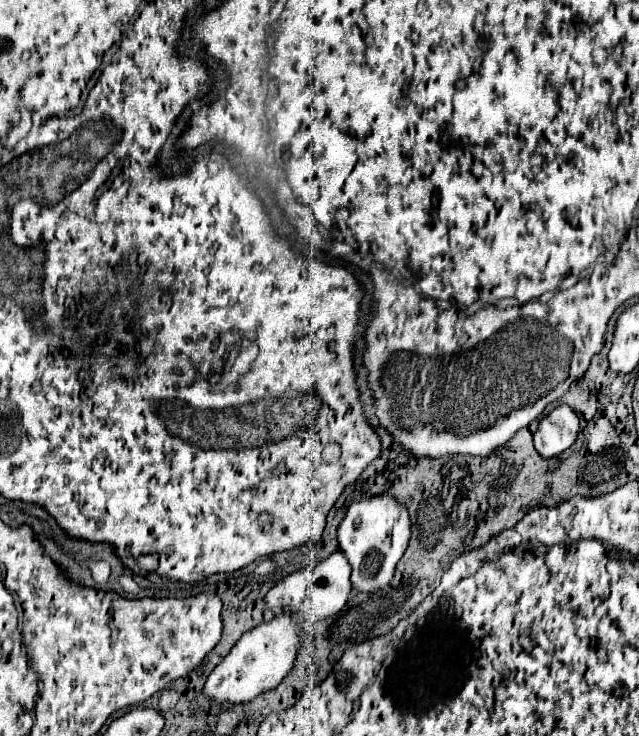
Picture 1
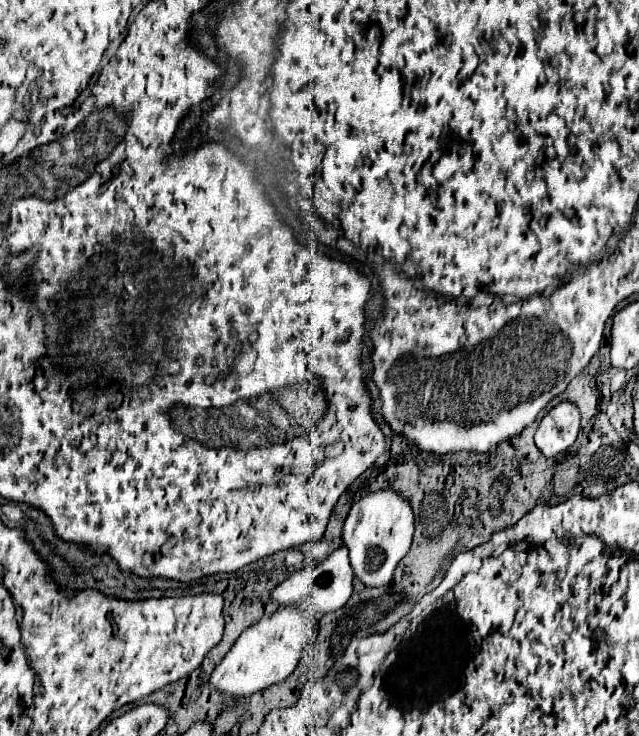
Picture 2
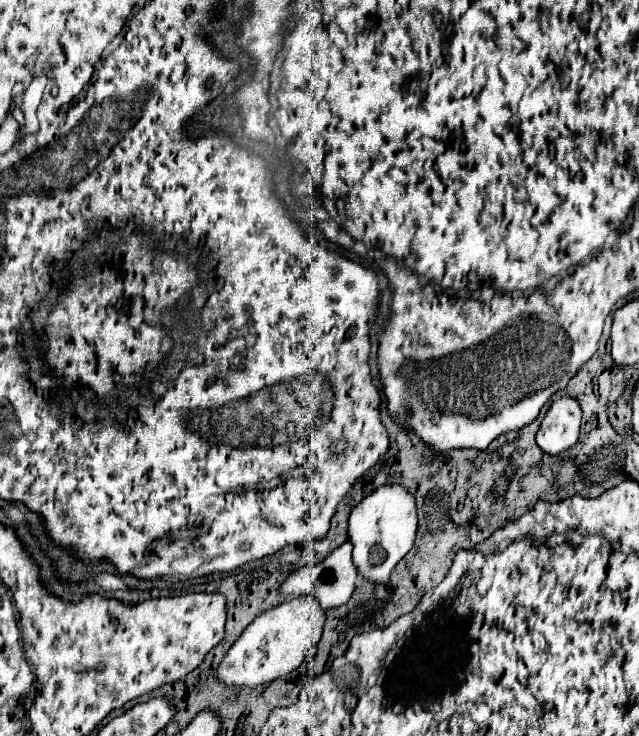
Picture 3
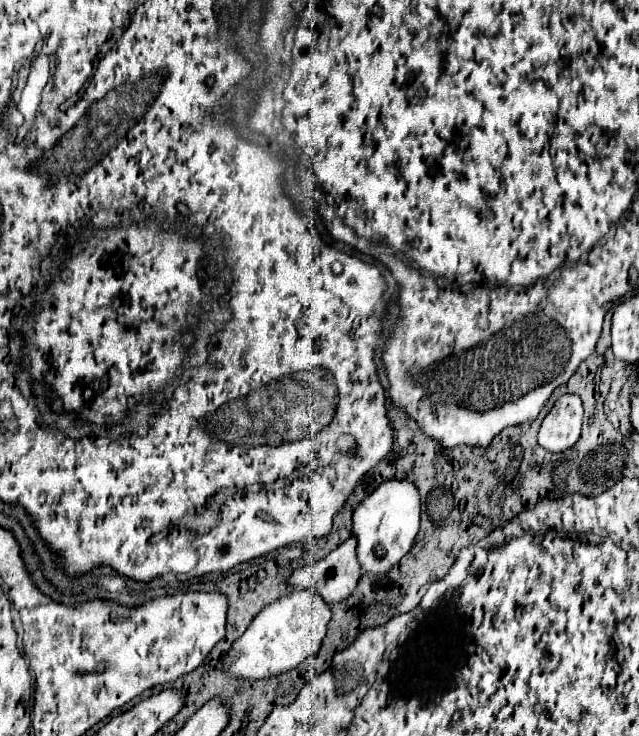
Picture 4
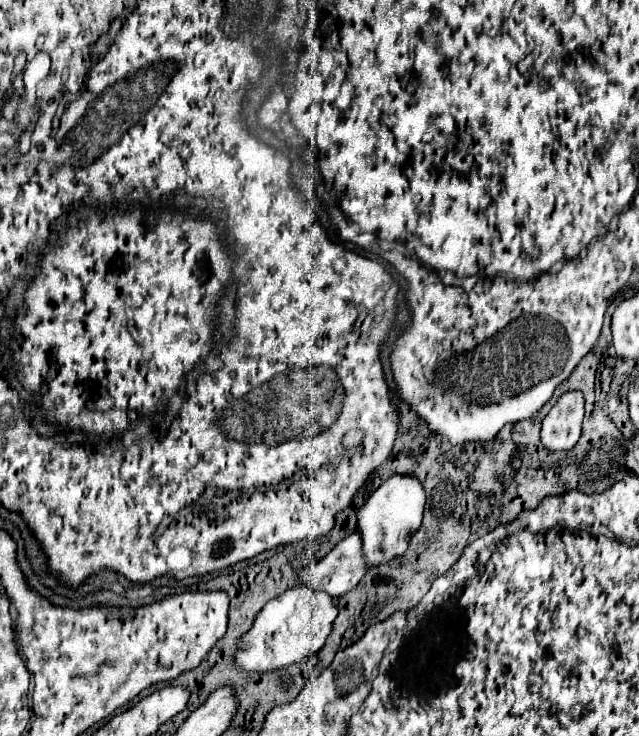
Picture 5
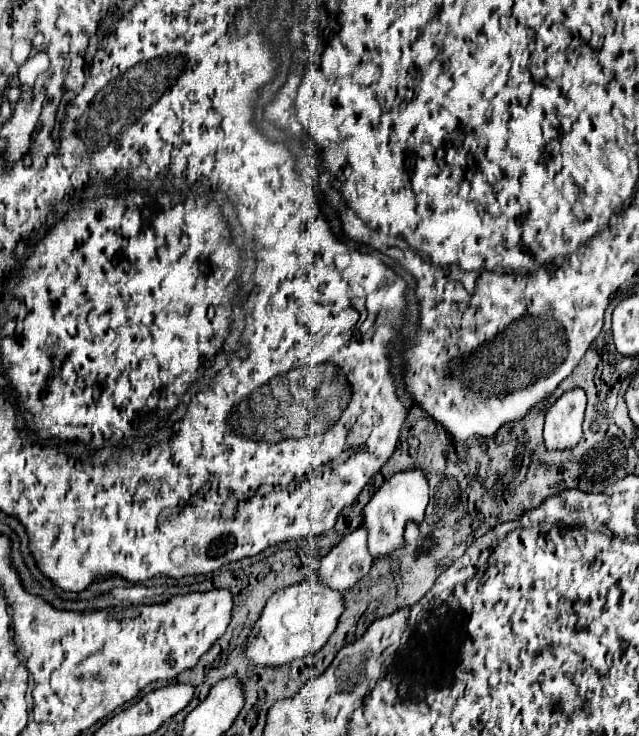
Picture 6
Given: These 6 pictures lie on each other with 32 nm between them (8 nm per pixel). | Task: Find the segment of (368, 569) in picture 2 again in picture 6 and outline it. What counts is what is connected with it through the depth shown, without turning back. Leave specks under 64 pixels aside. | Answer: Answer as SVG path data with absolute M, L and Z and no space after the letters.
M420 470L398 472L388 478L370 498L362 510L362 528L368 532L368 552L378 558L392 556L396 550L404 548L404 532L408 524L422 524L424 510L428 504L428 484Z

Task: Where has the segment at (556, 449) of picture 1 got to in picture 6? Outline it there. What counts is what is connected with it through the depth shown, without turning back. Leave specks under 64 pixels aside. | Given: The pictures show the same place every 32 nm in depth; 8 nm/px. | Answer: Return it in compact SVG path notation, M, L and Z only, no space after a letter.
M580 388L564 392L544 420L544 444L548 450L574 448L582 438L586 394Z

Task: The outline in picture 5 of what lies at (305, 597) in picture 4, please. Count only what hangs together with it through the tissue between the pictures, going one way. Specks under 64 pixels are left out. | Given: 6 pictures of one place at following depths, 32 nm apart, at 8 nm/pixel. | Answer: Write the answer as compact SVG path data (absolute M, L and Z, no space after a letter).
M306 584L286 590L260 610L252 628L236 644L236 668L244 670L246 674L264 674L302 662L324 646L336 614L336 600L320 590L314 590Z

